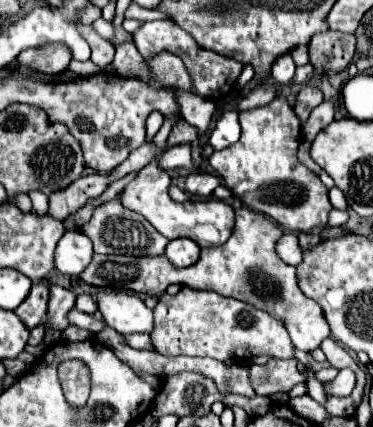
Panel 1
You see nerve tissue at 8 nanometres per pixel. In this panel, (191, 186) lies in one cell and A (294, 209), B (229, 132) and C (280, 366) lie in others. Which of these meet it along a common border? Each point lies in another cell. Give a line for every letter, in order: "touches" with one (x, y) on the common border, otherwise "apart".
A: touches (219, 177)
B: apart
C: apart

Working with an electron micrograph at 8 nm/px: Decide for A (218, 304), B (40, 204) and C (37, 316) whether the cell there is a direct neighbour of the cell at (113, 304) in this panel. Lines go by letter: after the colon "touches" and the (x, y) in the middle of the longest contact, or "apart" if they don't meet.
A: touches (153, 322)
B: apart
C: apart

